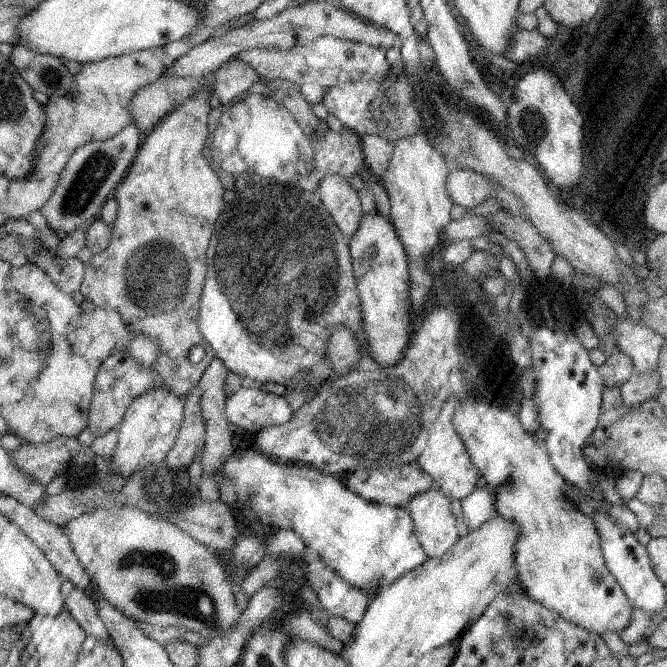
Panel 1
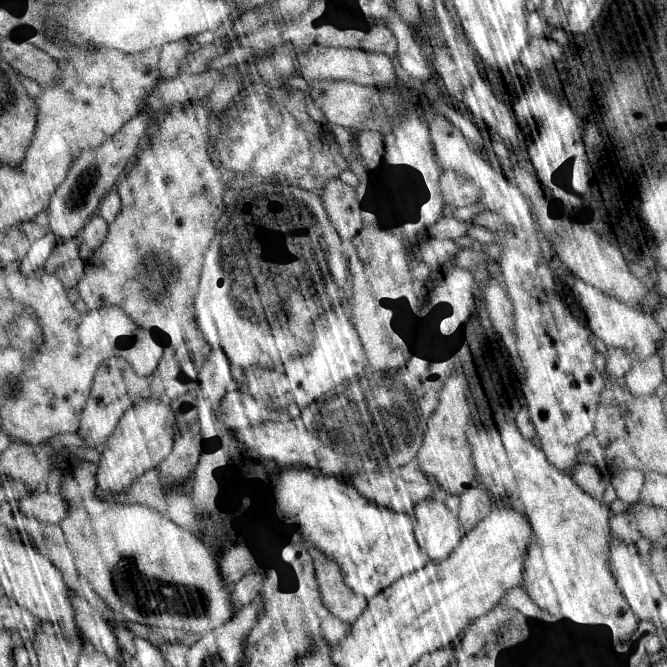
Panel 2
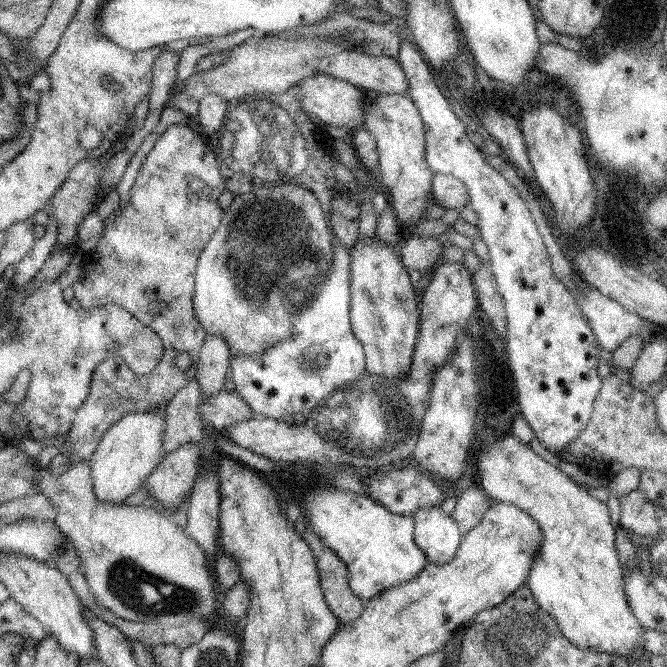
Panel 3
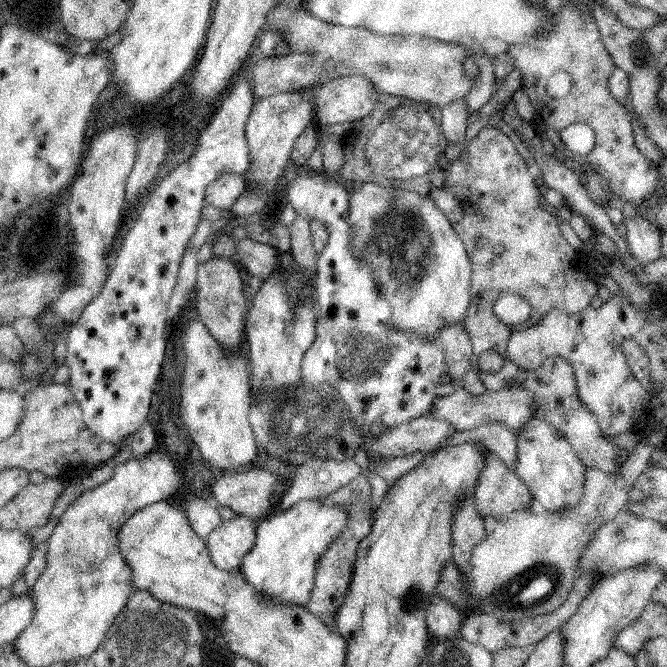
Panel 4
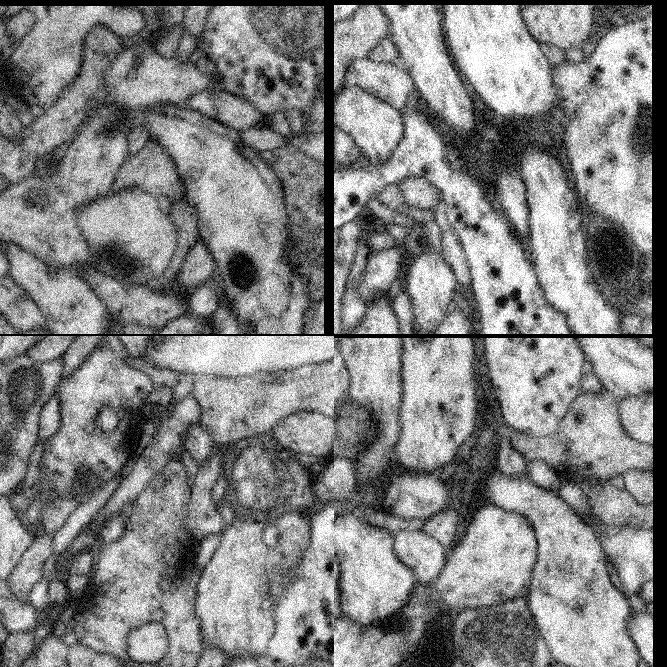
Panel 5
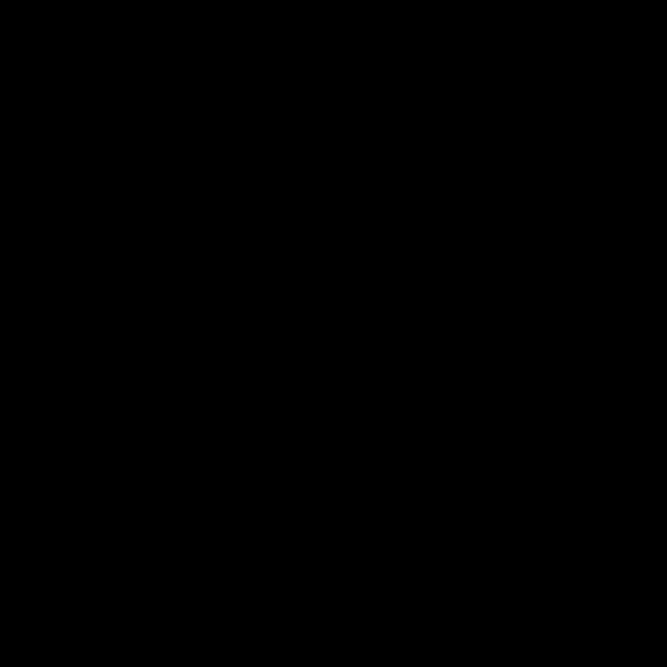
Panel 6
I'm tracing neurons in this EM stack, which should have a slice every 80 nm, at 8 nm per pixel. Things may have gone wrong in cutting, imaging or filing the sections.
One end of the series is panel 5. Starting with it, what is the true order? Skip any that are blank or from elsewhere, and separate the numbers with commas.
5, 4, 3, 2, 1

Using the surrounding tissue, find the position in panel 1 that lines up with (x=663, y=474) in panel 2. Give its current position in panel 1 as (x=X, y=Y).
(x=663, y=474)

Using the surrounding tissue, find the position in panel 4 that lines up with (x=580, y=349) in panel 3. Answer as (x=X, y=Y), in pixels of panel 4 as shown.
(x=86, y=349)

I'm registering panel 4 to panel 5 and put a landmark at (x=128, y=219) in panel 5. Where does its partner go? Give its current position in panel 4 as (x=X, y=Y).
(x=528, y=547)

